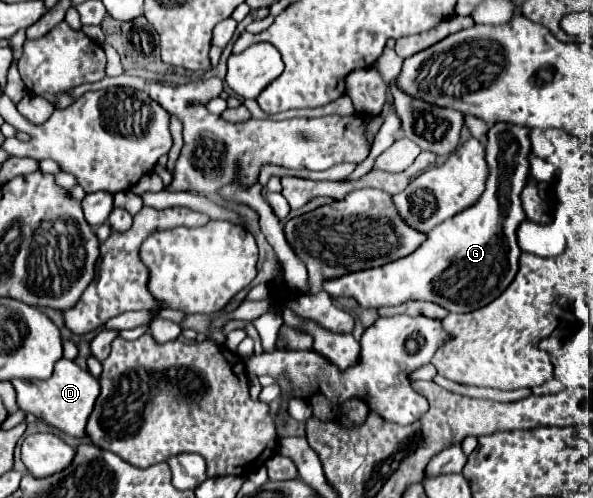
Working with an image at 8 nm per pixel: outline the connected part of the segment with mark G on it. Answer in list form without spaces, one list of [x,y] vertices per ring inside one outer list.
[[[503,122],[493,124],[487,132],[487,164],[491,170],[487,188],[485,188],[483,196],[471,208],[467,208],[467,210],[459,212],[457,216],[435,226],[429,232],[427,240],[415,252],[411,252],[407,258],[399,258],[395,262],[389,262],[387,266],[351,272],[341,278],[329,280],[323,284],[323,290],[331,298],[339,298],[339,296],[355,298],[359,302],[359,306],[363,306],[363,308],[399,306],[407,300],[431,300],[449,312],[471,312],[471,310],[477,310],[477,308],[489,304],[491,300],[495,300],[513,282],[517,268],[519,268],[521,248],[517,246],[515,232],[517,232],[517,226],[525,220],[525,212],[523,212],[519,196],[521,196],[521,190],[527,180],[527,172],[529,172],[527,154],[531,152],[531,144],[529,144],[527,134],[529,134],[529,128],[523,128],[523,126],[503,124]]]

